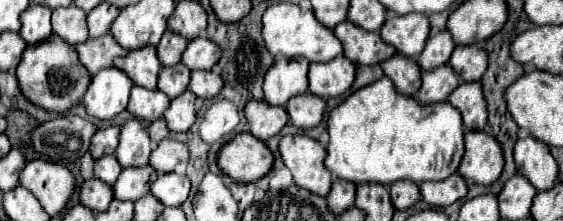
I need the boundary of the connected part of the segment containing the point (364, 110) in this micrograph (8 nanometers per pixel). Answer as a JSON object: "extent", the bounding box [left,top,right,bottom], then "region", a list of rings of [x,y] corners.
{"extent":[325,78,465,184],"region":[[[381,78],[341,102],[327,120],[329,146],[325,166],[335,178],[355,184],[397,180],[445,180],[457,172],[465,152],[465,130],[461,112],[447,102],[437,106],[419,104],[417,100],[397,94],[389,78]]]}

